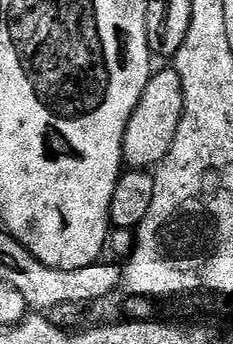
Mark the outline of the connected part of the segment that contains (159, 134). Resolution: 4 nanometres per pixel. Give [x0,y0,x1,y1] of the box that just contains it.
[123,70,183,169]

